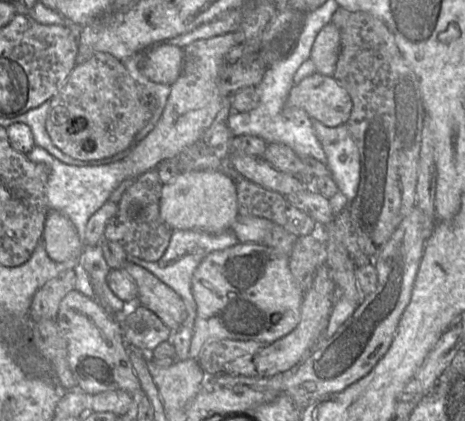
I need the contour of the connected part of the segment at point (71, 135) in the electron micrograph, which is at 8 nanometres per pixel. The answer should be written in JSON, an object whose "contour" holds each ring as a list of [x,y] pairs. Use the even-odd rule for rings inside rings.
{"contour":[[[105,52],[77,64],[50,102],[46,129],[52,142],[66,155],[82,161],[112,157],[125,150],[156,108],[154,96],[133,80],[123,61]]]}

